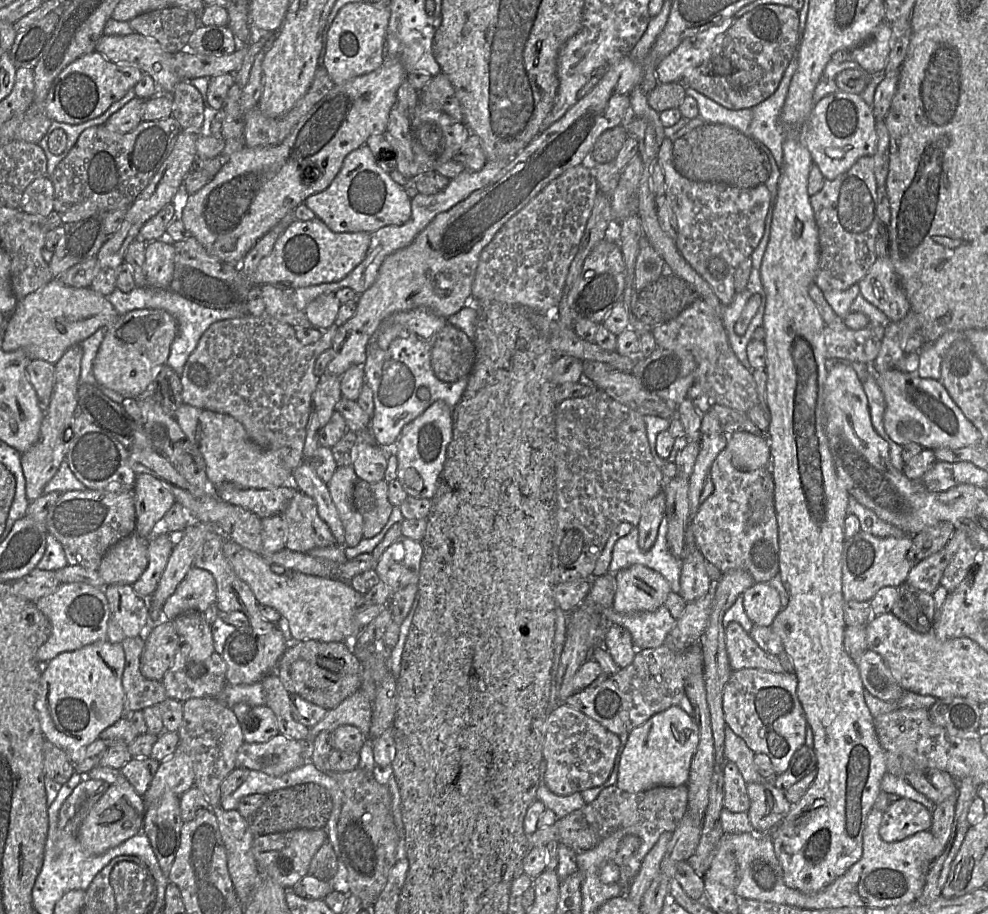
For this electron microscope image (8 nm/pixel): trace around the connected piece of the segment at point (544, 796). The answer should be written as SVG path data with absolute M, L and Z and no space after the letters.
M542 758L539 766L539 788L537 791L537 799L540 800L546 809L552 810L558 818L562 818L571 812L582 808L586 802L582 798L581 793L572 793L569 795L558 795L553 793L546 785L545 773L547 763Z

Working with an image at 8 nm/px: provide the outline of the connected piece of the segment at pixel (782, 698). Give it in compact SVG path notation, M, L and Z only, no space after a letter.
M745 668L732 672L723 692L722 707L726 725L741 737L755 754L768 756L777 775L787 770L794 753L806 742L808 723L797 697L797 684L797 677L794 673L772 673Z

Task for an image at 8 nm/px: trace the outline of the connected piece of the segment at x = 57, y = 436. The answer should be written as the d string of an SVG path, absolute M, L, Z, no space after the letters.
M77 344L70 347L55 363L55 384L41 424L39 440L28 451L21 453L21 465L26 479L26 494L30 502L43 495L45 486L65 460L64 434L77 412L77 388L80 383L82 355L82 347Z

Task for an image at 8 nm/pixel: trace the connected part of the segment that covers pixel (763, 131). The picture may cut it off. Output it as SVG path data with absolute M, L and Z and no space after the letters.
M795 56L787 66L776 91L766 100L751 108L752 120L749 133L771 151L780 167L783 167L784 163L784 129L779 119L796 69L797 57Z

